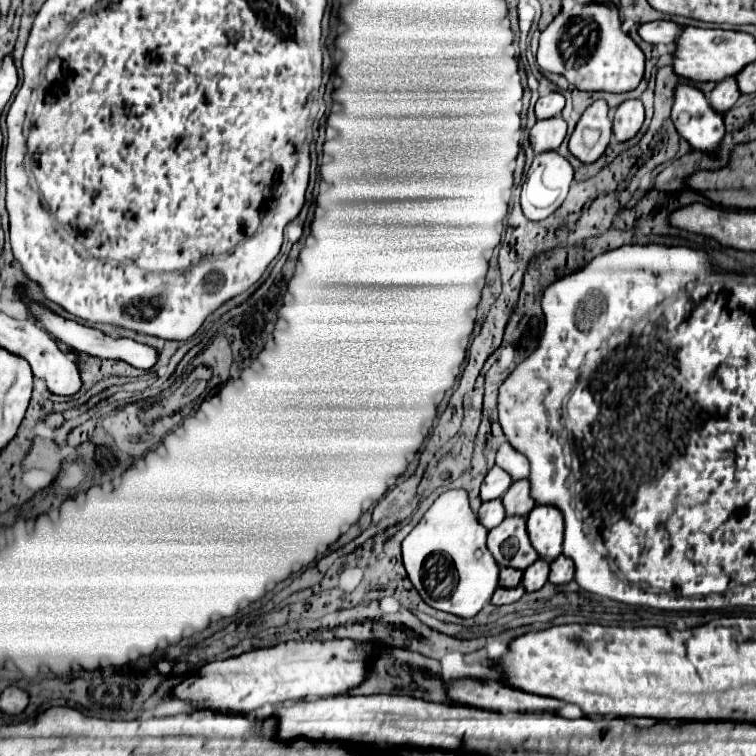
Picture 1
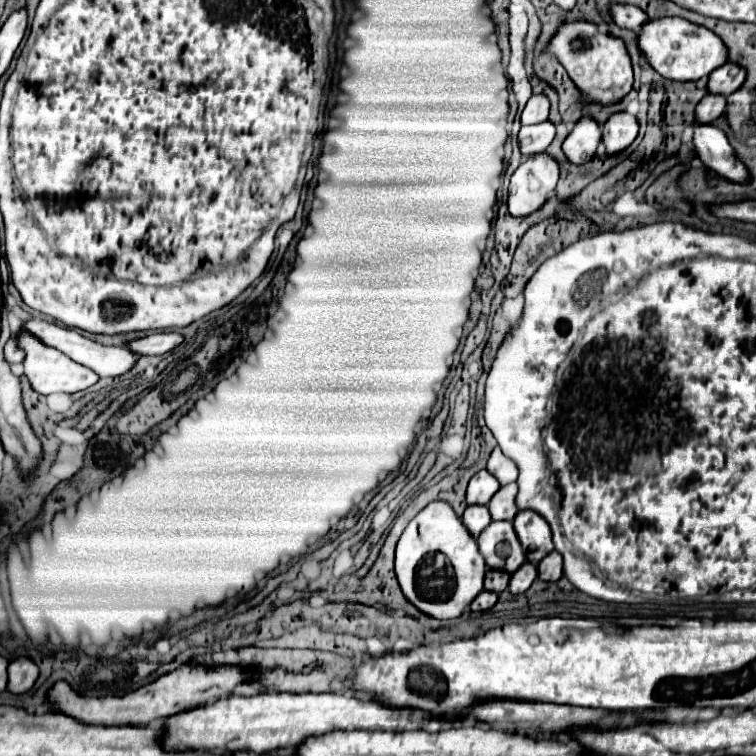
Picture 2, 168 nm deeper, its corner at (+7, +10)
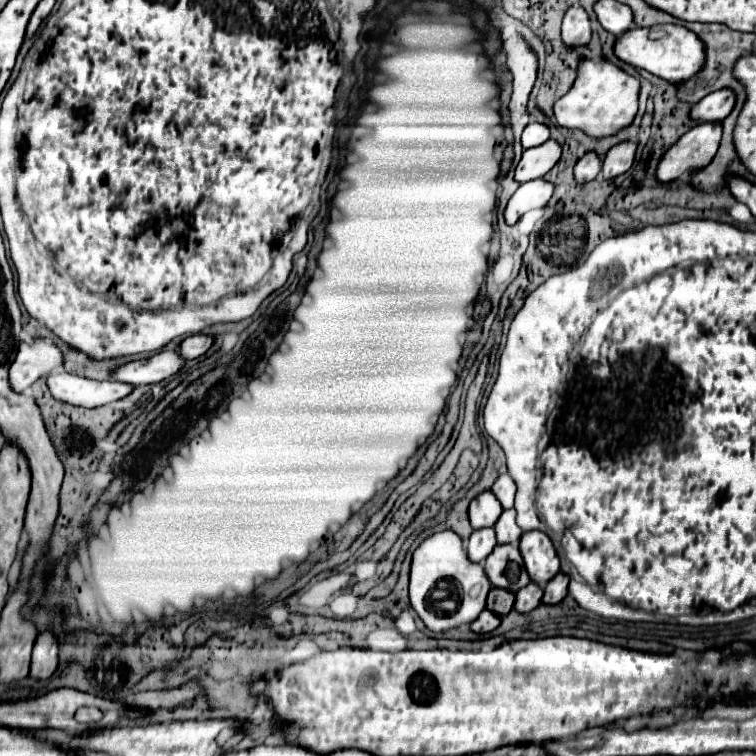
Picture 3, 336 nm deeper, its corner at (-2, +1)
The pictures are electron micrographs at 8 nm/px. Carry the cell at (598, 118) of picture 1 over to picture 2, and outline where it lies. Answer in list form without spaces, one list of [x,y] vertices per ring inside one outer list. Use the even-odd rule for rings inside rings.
[[[582,117],[576,123],[574,131],[566,137],[562,149],[570,163],[582,165],[594,159],[598,143],[600,143],[600,125],[590,117]]]

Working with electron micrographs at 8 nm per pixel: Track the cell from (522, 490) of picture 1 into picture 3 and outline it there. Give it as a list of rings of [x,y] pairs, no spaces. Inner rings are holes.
[[[515,508],[503,510],[503,514],[495,522],[495,532],[497,532],[497,542],[499,544],[507,544],[507,542],[517,544],[519,542],[523,530],[515,522]]]

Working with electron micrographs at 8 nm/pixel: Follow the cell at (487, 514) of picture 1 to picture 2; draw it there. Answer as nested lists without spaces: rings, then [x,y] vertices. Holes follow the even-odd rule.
[[[472,505],[462,515],[462,523],[466,525],[466,529],[472,537],[478,537],[490,525],[490,521],[492,519],[488,513],[488,507],[484,507],[484,505]]]

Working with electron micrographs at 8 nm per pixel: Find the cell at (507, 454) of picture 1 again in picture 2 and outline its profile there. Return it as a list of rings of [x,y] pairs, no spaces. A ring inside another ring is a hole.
[[[498,447],[492,451],[486,469],[488,469],[490,475],[494,475],[494,477],[498,479],[500,485],[514,483],[516,477],[518,477],[518,469],[516,469],[516,465],[514,465],[508,457],[504,457],[504,453],[502,453]]]

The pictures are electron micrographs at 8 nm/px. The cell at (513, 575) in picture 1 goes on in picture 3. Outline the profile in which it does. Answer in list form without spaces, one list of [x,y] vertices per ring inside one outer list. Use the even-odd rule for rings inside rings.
[[[491,588],[489,598],[487,598],[487,608],[493,610],[495,614],[505,616],[513,608],[513,602],[515,602],[515,594],[513,592],[503,590],[503,588]]]

